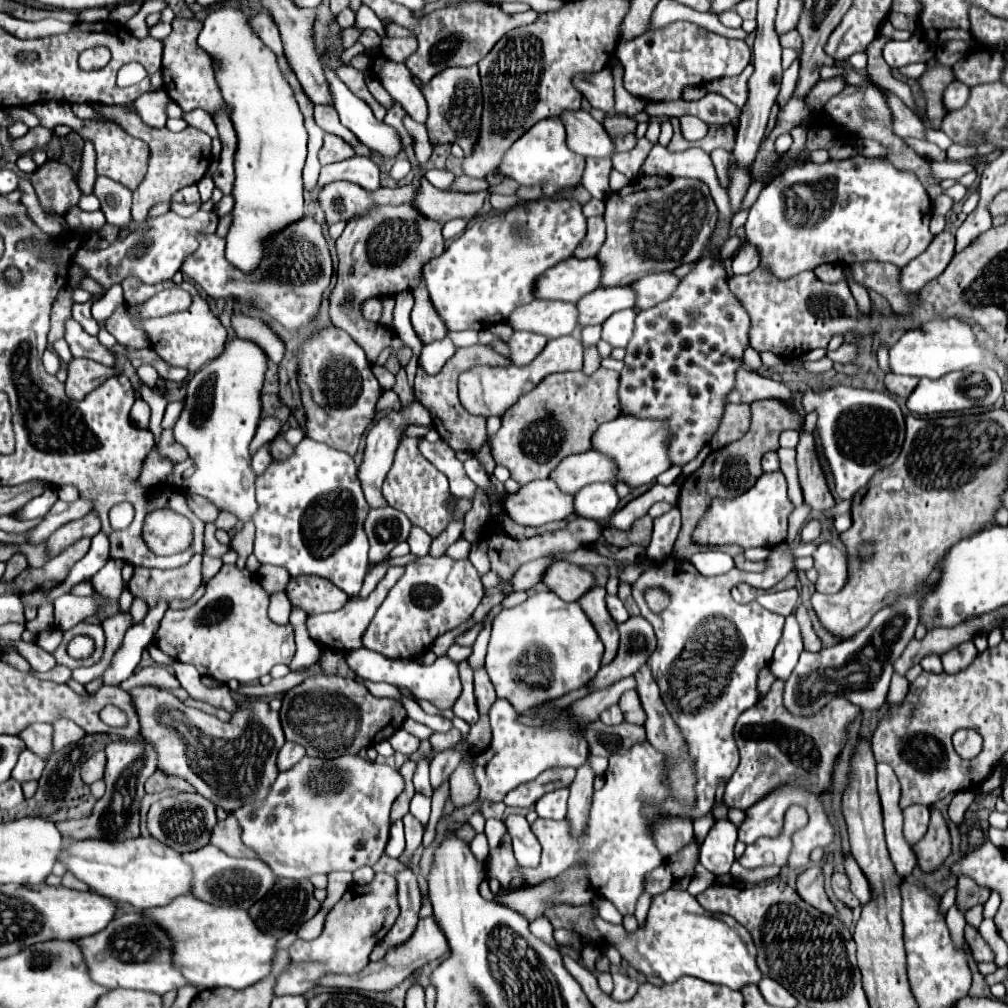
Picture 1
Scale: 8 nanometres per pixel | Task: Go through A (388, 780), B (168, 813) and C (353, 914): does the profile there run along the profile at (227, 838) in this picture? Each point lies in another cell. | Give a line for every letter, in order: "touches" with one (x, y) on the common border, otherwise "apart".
A: touches (241, 834)
B: touches (211, 831)
C: apart

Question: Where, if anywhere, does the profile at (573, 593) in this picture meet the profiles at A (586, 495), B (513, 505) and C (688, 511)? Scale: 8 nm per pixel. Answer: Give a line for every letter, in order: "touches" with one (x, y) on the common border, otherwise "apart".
A: apart
B: apart
C: apart

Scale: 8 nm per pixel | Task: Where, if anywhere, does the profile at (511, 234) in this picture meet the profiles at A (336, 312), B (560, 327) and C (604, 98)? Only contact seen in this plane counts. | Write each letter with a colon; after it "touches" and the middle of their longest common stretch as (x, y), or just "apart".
A: touches (430, 259)
B: touches (519, 307)
C: apart

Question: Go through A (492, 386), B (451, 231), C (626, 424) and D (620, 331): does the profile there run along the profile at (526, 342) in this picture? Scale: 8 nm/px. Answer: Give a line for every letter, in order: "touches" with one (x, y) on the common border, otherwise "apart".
A: touches (533, 358)
B: apart
C: apart
D: apart

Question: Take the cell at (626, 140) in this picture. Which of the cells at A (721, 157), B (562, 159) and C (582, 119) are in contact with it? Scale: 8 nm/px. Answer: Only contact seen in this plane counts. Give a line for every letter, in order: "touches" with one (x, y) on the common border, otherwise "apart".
A: apart
B: apart
C: touches (610, 136)

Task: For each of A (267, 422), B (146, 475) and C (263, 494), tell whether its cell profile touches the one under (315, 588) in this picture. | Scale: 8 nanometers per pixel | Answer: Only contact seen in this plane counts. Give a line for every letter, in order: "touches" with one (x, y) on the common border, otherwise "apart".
A: apart
B: apart
C: touches (324, 579)

